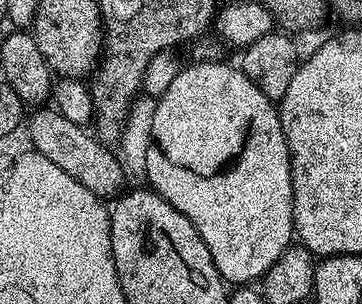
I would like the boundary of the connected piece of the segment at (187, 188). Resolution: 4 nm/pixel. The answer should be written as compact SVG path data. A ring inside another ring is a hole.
M222 61L186 63L186 68L184 65L175 74L175 78L171 78L171 86L167 86L165 93L156 97L154 104L157 105L153 108L153 121L149 124L149 149L145 152L145 172L149 175L148 183L153 191L158 192L167 202L171 202L171 206L175 206L175 210L179 210L179 214L186 216L191 226L199 230L199 238L203 238L207 250L211 250L211 258L222 280L233 286L249 286L260 281L265 272L271 270L271 266L275 266L275 262L279 262L282 254L294 243L291 162L278 105L269 100L267 94L259 90L259 86L255 86L255 82L251 82L251 78L247 78L247 74L242 72L240 67L233 65L232 68L227 63Z

